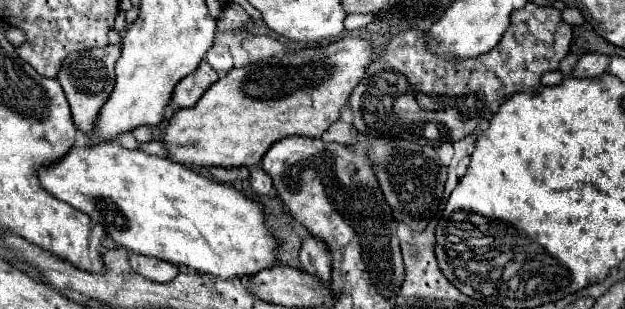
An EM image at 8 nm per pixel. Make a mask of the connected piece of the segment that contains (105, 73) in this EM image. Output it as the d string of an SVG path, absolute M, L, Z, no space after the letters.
M106 45L104 49L88 49L86 53L72 53L68 55L68 59L62 61L62 69L56 79L60 81L66 93L76 129L86 135L96 133L96 119L100 115L100 107L108 101L108 95L112 95L114 91L116 83L114 65L118 57L120 57L120 45Z

